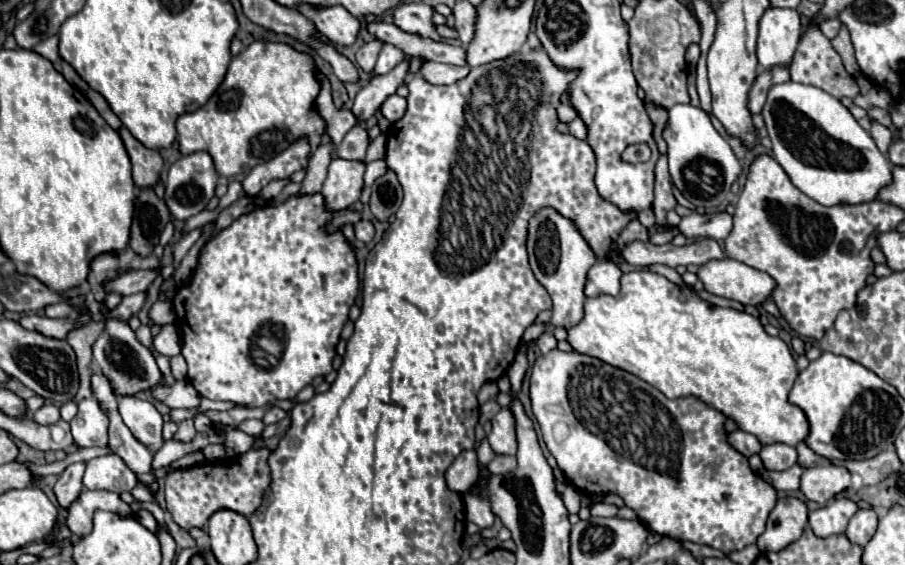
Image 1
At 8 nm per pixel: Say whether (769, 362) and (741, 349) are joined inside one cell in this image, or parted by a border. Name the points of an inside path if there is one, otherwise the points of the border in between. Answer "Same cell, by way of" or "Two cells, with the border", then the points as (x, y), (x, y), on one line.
Same cell, by way of (755, 359)

